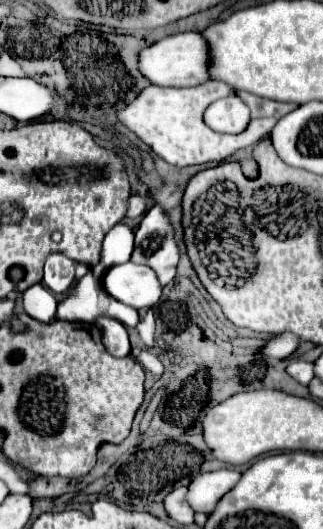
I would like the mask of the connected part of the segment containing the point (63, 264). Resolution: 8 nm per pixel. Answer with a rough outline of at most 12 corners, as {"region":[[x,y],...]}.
{"region":[[60,252],[44,262],[42,282],[56,294],[74,284],[76,262]]}

